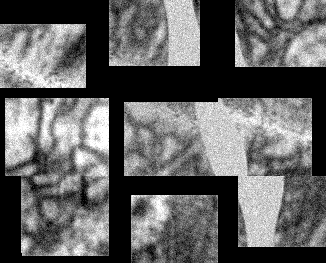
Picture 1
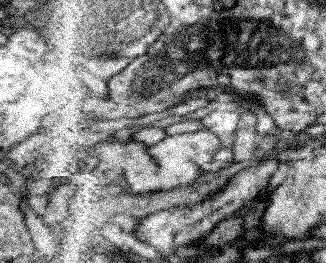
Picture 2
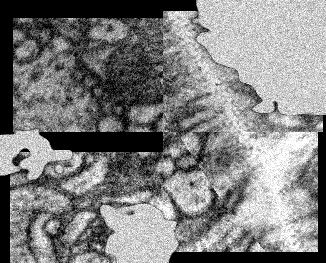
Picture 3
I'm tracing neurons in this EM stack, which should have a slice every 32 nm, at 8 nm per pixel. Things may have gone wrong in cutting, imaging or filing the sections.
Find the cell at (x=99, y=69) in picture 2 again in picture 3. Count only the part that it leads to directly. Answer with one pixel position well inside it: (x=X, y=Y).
(x=146, y=114)

